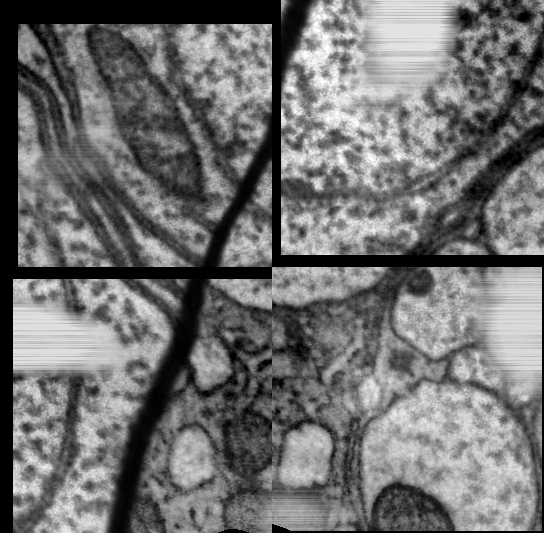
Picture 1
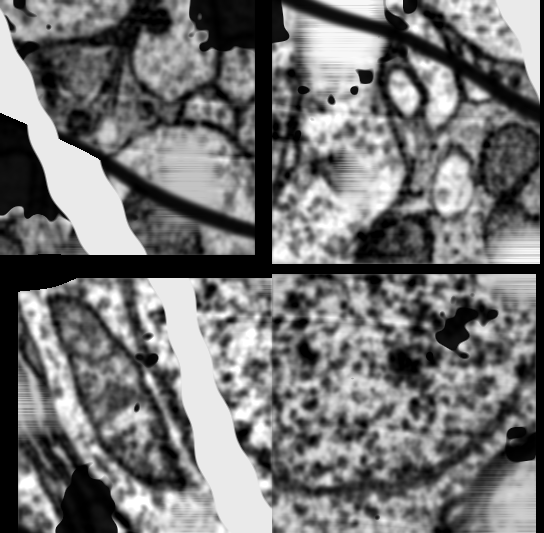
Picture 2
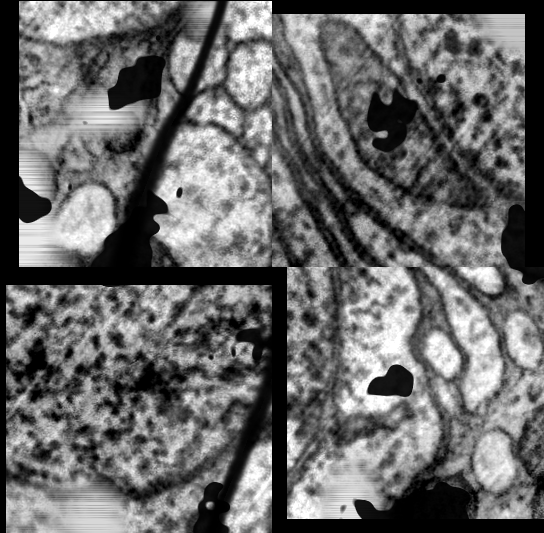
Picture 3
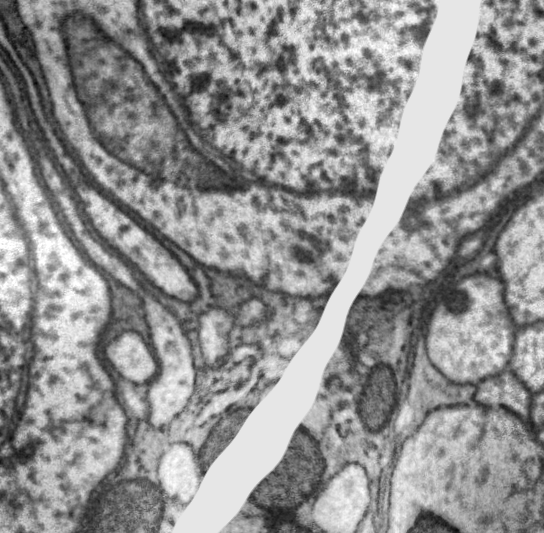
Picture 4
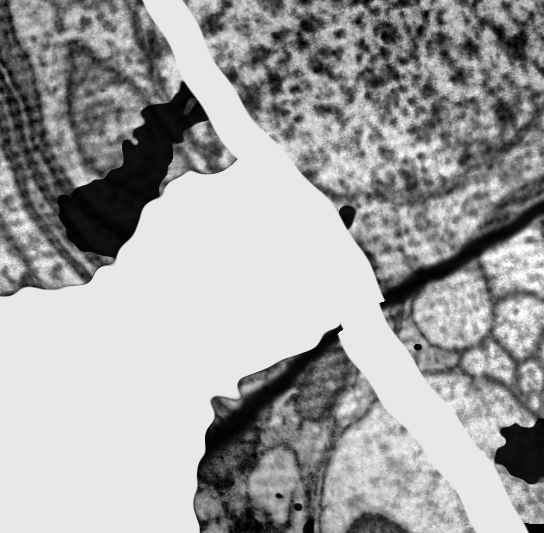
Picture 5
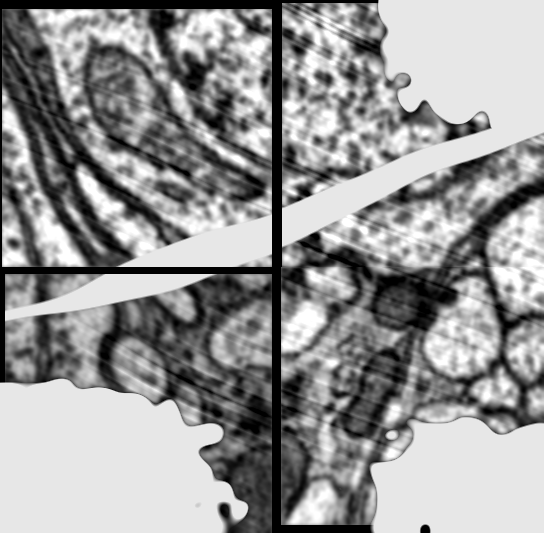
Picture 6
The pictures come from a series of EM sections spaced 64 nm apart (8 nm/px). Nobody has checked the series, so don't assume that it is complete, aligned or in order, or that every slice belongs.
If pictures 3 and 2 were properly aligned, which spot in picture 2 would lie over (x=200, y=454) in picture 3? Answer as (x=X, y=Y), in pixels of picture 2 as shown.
(x=454, y=440)

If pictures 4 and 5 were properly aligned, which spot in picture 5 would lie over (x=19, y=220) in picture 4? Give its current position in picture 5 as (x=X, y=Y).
(x=11, y=240)

